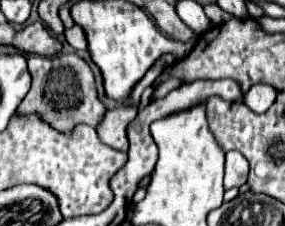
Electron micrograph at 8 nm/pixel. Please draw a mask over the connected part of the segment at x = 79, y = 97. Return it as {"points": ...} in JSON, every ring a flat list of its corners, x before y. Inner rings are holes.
{"points":[[67,54,65,58,67,58,65,61,53,61,53,58,38,55,27,58,27,66,32,77,31,91,25,95,17,113,19,115,39,113,57,131,71,131,79,123,97,127,97,123,105,113,105,107,97,99,93,73,89,65,77,54],[59,69,67,69,67,71,59,71]]}

